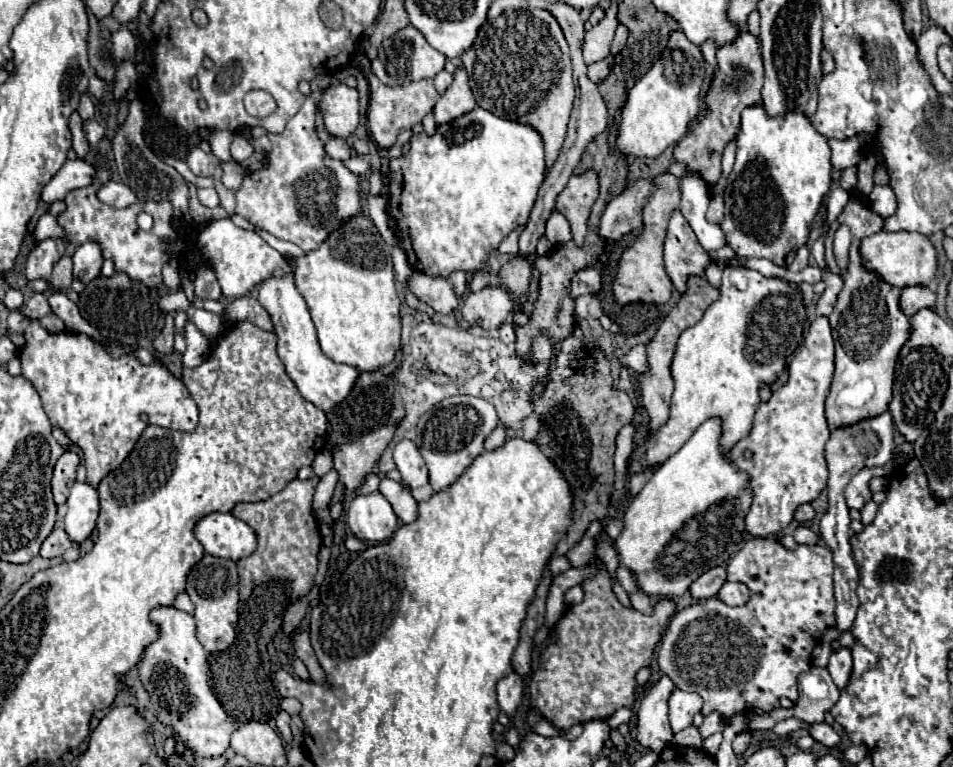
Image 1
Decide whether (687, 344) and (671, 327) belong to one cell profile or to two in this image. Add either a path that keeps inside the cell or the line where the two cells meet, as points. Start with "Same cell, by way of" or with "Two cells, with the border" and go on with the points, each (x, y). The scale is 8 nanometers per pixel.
Two cells, with the border (672, 397), (675, 382), (671, 373), (671, 365), (678, 338), (686, 328), (697, 324), (702, 319), (706, 308), (719, 298)

